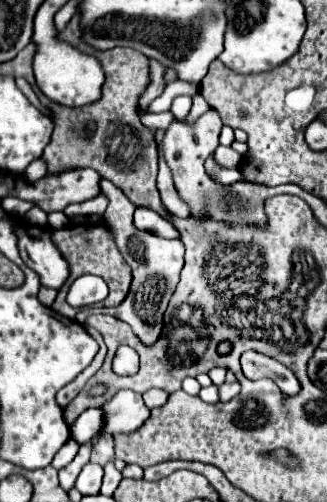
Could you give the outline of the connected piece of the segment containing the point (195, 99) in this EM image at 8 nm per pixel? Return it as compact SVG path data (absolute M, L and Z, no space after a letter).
M192 95L192 111L188 115L190 121L196 121L196 117L200 117L204 111L208 111L210 107L206 105L206 101L200 95Z

